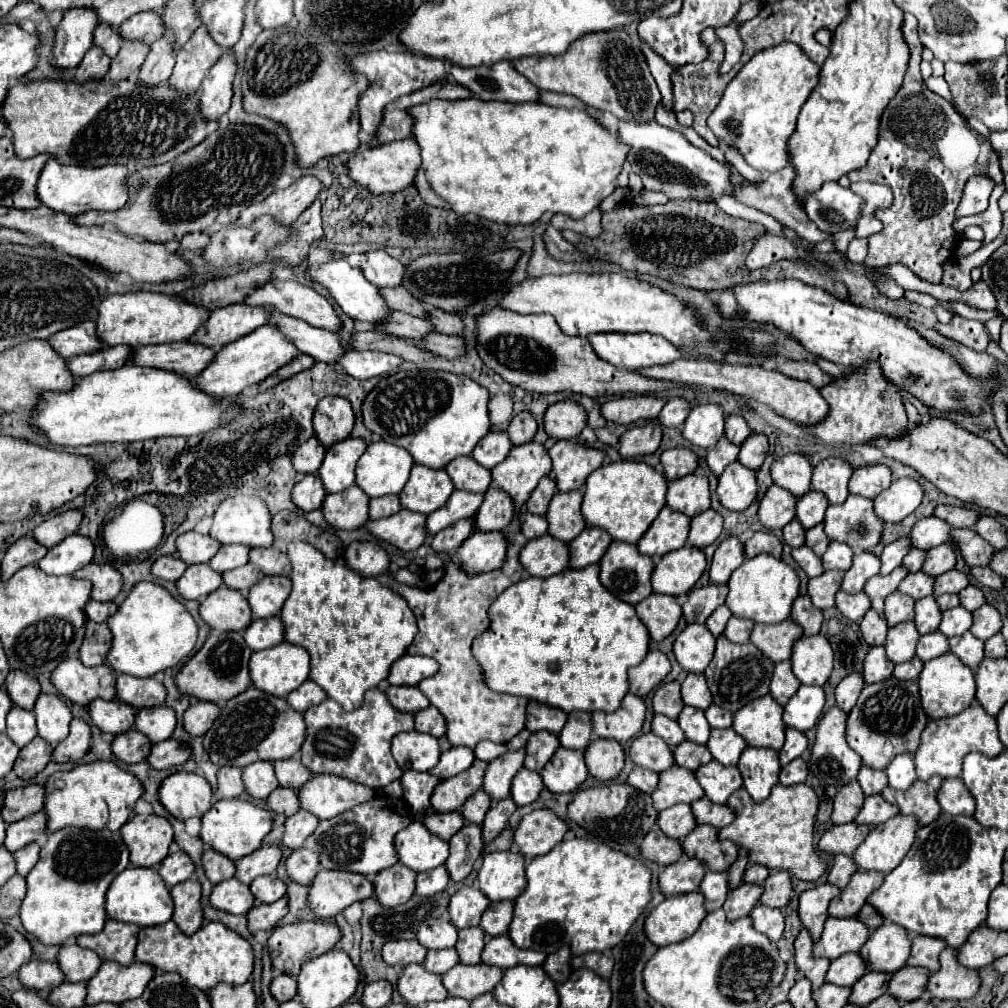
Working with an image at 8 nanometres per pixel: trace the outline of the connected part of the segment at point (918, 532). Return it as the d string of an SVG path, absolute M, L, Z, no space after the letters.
M924 517L912 527L908 537L910 537L912 547L928 551L928 549L932 549L936 545L946 543L950 539L950 531L952 531L952 527L948 523L944 523L942 519Z

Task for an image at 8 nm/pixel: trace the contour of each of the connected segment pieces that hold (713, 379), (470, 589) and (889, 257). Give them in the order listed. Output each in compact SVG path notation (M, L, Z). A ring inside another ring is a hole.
M678 359L670 365L664 367L648 367L640 371L646 377L654 379L668 379L668 381L678 381L684 385L696 385L696 387L706 387L706 389L718 389L718 391L728 391L736 395L746 395L752 397L764 405L768 405L774 413L802 423L802 425L814 425L818 419L824 419L824 413L828 411L828 403L820 397L818 389L812 387L806 381L796 381L780 371L766 371L762 367L750 367L750 365L728 365L728 363L714 363L706 359Z
M520 539L510 545L506 561L500 569L492 573L466 575L454 567L448 559L444 561L444 577L430 589L414 589L410 585L398 583L394 573L388 573L388 587L402 595L418 619L418 635L408 647L408 655L428 655L438 661L440 669L436 675L422 679L418 689L428 697L428 701L442 713L446 721L446 739L450 745L464 745L476 749L484 739L494 743L508 743L518 731L524 729L524 711L528 699L513 695L494 693L478 679L478 667L472 657L472 639L486 631L488 627L488 607L492 601L510 585L522 579L522 565L518 563Z
M904 15L902 33L910 47L904 85L884 109L878 145L872 149L866 167L848 173L848 179L882 183L894 193L894 203L888 209L874 213L884 227L868 237L868 255L864 265L880 267L902 263L920 279L940 283L942 267L952 253L956 253L960 241L960 233L954 229L954 223L962 189L972 175L986 175L998 185L1000 163L984 163L984 159L980 159L980 135L976 131L968 131L966 119L958 115L950 103L928 91L920 75L924 47L918 37L918 19L914 15ZM952 133L962 133L956 153Z

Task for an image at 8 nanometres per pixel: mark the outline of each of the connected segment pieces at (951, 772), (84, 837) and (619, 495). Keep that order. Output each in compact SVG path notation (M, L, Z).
M978 703L964 709L960 715L946 717L946 719L934 719L926 725L922 731L920 747L914 753L916 759L916 775L920 781L928 781L932 775L940 775L944 779L958 777L962 771L962 759L966 753L978 751L986 757L996 757L1004 751L1004 745L998 739L996 719L990 717Z
M66 827L48 835L38 863L26 877L26 897L20 905L24 929L44 945L62 945L70 937L94 935L104 927L104 895L112 879L130 865L120 833Z
M616 461L596 469L586 479L584 499L582 499L582 517L588 527L604 529L614 541L638 543L646 533L650 523L658 517L664 507L664 495L668 481L656 469L640 461Z

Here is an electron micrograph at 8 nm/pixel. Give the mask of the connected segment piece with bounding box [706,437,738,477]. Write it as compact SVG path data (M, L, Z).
M722 437L722 439L716 443L716 447L712 447L712 449L708 451L706 463L708 463L710 471L712 471L716 477L720 477L722 471L724 471L724 467L730 465L732 461L736 461L736 457L738 457L738 445L732 445L728 439Z

